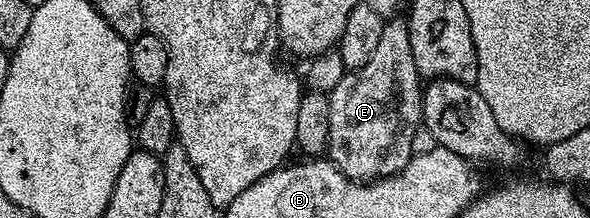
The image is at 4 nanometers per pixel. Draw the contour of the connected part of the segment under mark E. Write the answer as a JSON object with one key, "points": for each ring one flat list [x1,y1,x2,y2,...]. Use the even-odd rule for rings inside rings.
{"points":[[390,18,383,25,383,33,379,37,379,42,375,48,375,53,371,56,371,61,367,61,367,65,350,70,339,81,339,85,335,85,333,91,328,92,329,104,331,105,331,137,329,138,329,149,327,158,329,162,335,164,339,170,346,175,348,179,356,179,358,181,372,181,374,179,386,179,389,175,399,173,408,165,414,153,411,149,411,139,415,136,417,127,422,126,421,118,421,96,423,94,423,80,415,69,415,57,411,53,411,37,409,36,409,24,404,18]]}

